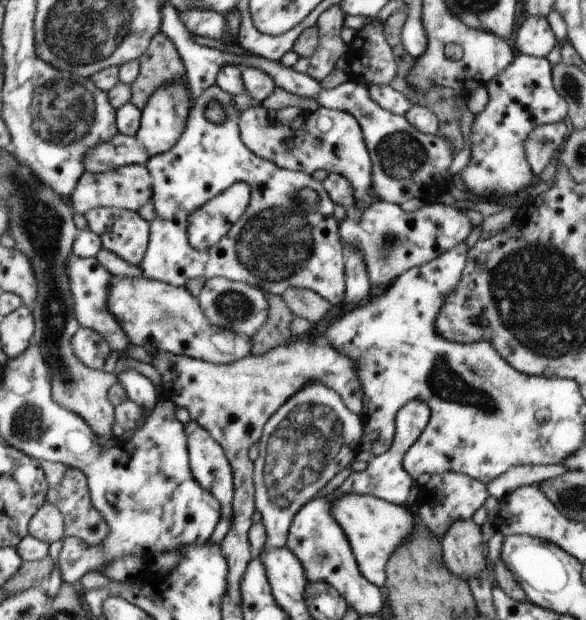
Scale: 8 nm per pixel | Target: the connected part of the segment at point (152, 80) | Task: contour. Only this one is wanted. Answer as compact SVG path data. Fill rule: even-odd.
M158 32L152 36L148 50L140 56L140 72L138 78L130 84L130 104L134 104L140 112L154 92L166 84L184 84L186 70L178 56L176 46L166 38L166 34Z

